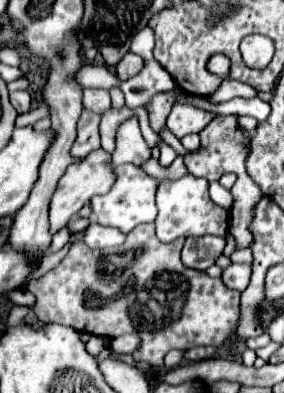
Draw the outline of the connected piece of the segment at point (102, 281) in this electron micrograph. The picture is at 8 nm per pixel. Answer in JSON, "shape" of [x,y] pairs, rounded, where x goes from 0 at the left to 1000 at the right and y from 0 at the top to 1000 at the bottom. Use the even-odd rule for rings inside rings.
{"shape":[[[542,567],[486,573],[451,598],[437,623],[401,634],[324,639],[289,618],[289,608],[261,608],[239,649],[211,664],[204,679],[99,720],[99,740],[120,746],[127,776],[120,796],[155,822],[218,822],[254,832],[282,847],[317,847],[345,858],[423,858],[437,847],[479,847],[500,863],[493,888],[479,893],[472,913],[507,919],[528,934],[570,934],[570,913],[599,888],[662,893],[676,883],[754,878],[782,883],[789,868],[824,847],[845,807],[845,746],[803,735],[782,710],[746,710],[711,690],[648,679],[634,664],[648,608],[620,608],[606,618],[570,618],[549,603]],[[423,669],[458,669],[444,684],[423,690]]]}

